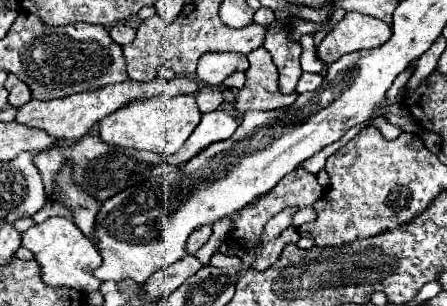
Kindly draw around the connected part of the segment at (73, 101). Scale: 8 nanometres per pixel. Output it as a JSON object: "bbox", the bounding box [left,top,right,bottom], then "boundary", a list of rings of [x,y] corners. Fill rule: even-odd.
{"bbox":[16,76,200,140],"boundary":[[[162,76],[154,78],[152,82],[136,82],[136,80],[126,80],[120,84],[110,84],[92,92],[82,92],[82,94],[70,94],[68,98],[60,98],[60,100],[48,100],[48,102],[40,102],[40,100],[30,100],[28,104],[18,108],[18,116],[16,122],[24,122],[24,124],[32,124],[36,128],[44,128],[46,132],[52,132],[54,136],[60,138],[72,138],[78,140],[80,136],[88,134],[92,130],[94,124],[98,124],[102,118],[110,116],[112,112],[124,108],[126,104],[138,102],[138,100],[148,100],[152,96],[178,96],[178,94],[196,94],[200,90],[196,80],[190,80],[186,76],[176,76],[172,80],[164,80]]]}

